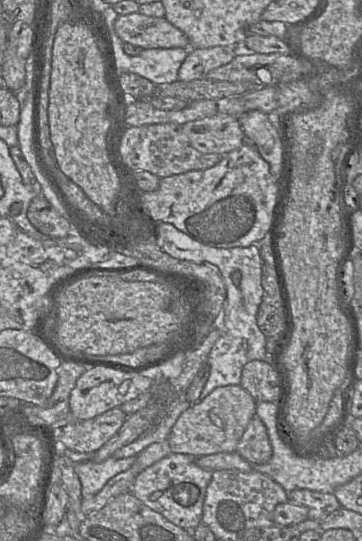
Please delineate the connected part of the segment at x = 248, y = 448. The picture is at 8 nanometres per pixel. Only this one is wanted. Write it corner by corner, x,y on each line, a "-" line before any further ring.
258,416
250,420
235,452
251,465
265,464
271,459
272,447
267,430

